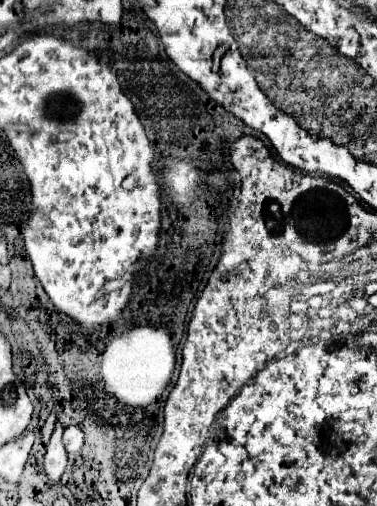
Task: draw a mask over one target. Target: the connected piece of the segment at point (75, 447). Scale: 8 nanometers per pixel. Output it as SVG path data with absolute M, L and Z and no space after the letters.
M66 426L64 434L62 434L62 442L64 442L64 448L68 454L76 454L76 452L80 452L80 448L84 444L84 434L78 426Z

